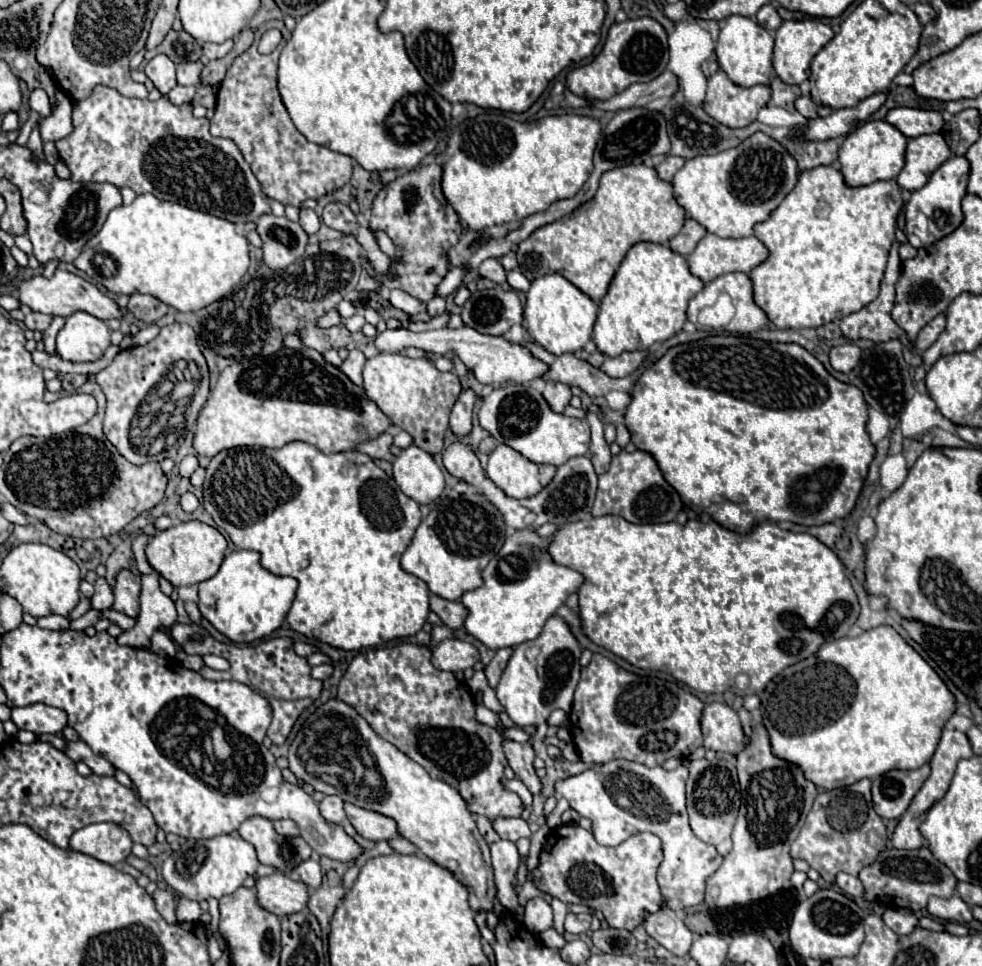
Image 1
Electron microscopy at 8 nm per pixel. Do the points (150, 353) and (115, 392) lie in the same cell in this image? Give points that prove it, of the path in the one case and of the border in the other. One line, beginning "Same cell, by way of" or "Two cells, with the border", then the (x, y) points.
Same cell, by way of (119, 392)

